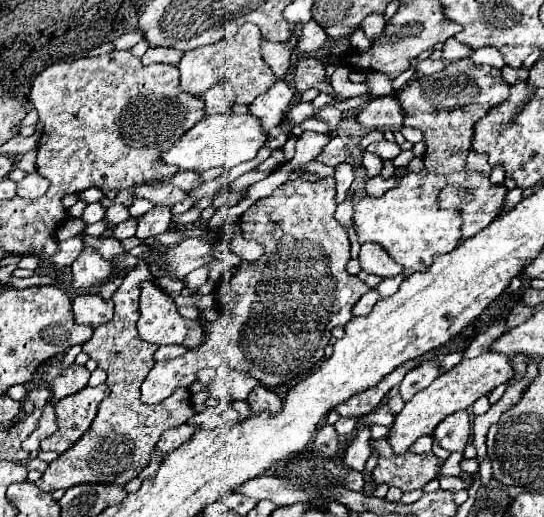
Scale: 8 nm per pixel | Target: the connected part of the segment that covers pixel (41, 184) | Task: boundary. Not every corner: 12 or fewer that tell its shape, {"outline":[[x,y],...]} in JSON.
{"outline":[[28,173],[18,183],[18,197],[38,199],[48,191],[48,179]]}

